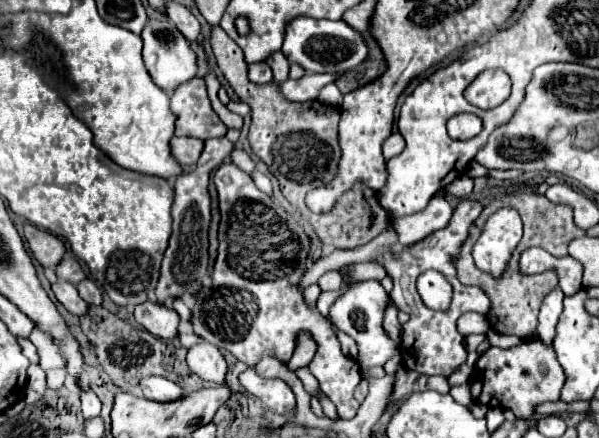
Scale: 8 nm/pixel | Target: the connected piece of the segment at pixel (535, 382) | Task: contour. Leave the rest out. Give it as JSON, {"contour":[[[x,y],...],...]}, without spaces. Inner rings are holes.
{"contour":[[[531,337],[509,349],[489,347],[475,363],[471,377],[471,395],[475,403],[509,409],[515,413],[515,417],[527,419],[533,415],[533,407],[537,403],[557,401],[563,383],[565,373],[557,363],[557,355],[553,355],[553,345],[545,347],[541,339]]]}

